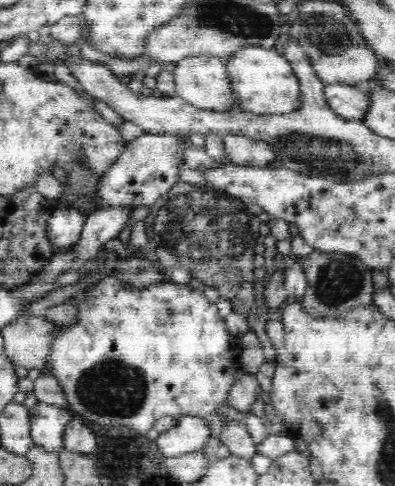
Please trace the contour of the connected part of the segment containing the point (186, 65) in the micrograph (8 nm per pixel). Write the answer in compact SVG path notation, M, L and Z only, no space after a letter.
M200 53L179 60L175 66L173 73L176 95L198 108L222 112L236 110L237 102L233 97L228 71L222 58Z

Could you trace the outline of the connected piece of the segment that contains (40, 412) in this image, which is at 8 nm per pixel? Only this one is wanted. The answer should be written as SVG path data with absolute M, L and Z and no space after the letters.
M38 403L29 410L31 438L48 452L64 448L65 430L75 415L67 409Z

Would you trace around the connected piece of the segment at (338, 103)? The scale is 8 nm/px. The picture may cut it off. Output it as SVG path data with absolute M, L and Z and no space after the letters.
M346 83L325 85L324 93L329 107L342 118L362 120L368 112L370 96L355 86Z

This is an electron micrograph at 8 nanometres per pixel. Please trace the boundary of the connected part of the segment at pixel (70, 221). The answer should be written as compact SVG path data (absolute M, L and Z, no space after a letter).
M60 207L50 215L46 226L46 233L48 233L48 239L54 245L54 254L68 254L70 250L74 250L78 246L86 219L86 214L82 214L76 208L68 207Z

